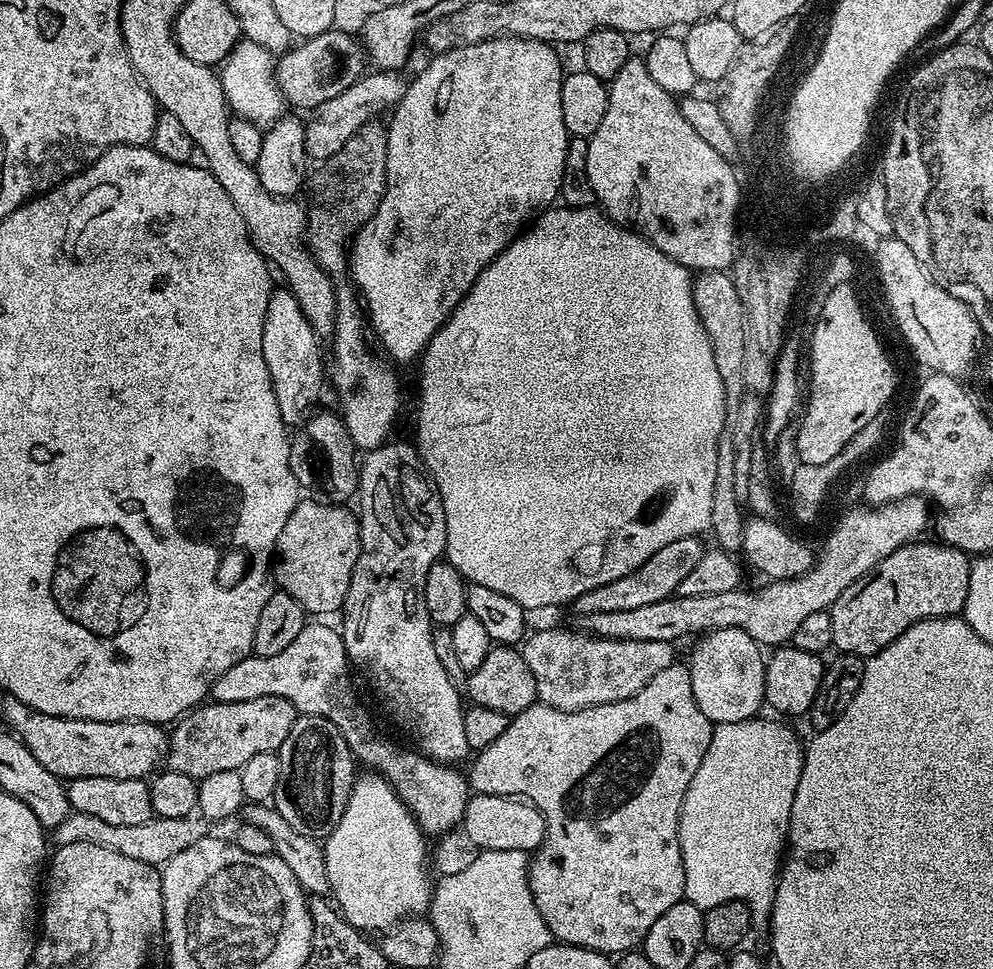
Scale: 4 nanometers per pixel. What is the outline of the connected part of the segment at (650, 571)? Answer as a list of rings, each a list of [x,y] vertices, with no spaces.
[[[687,536],[662,546],[651,558],[646,558],[638,570],[626,574],[626,578],[618,578],[606,586],[598,586],[586,594],[573,600],[570,608],[576,611],[577,617],[586,614],[606,614],[609,610],[635,610],[637,606],[650,606],[654,602],[662,602],[667,596],[675,596],[678,585],[702,562],[706,545],[700,536]]]

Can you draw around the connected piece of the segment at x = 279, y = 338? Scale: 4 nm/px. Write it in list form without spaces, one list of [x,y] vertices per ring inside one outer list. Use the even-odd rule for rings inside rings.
[[[277,287],[266,308],[266,322],[262,326],[262,358],[266,358],[266,370],[270,370],[278,410],[289,426],[303,424],[317,411],[320,391],[324,384],[326,388],[326,352],[320,349],[320,344],[322,337],[306,320],[298,298],[287,287]]]

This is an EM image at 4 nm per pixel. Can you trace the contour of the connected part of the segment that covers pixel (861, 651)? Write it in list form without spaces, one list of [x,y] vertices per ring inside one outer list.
[[[909,542],[882,558],[832,603],[832,648],[837,653],[867,658],[890,646],[898,634],[918,622],[963,613],[972,569],[969,553],[943,542],[920,543]]]

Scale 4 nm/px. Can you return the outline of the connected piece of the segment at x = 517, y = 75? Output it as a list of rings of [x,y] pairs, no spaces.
[[[498,36],[494,40],[483,40],[449,52],[435,53],[431,57],[432,61],[413,80],[407,81],[402,98],[396,103],[396,107],[391,109],[392,121],[387,121],[386,124],[386,190],[382,194],[382,202],[378,202],[378,210],[352,237],[350,280],[353,280],[351,283],[355,291],[362,297],[371,335],[380,339],[381,346],[389,352],[387,355],[393,361],[415,361],[423,353],[430,338],[434,338],[434,334],[448,320],[448,315],[472,289],[478,274],[482,274],[488,263],[520,235],[529,221],[557,203],[570,137],[566,130],[566,122],[562,122],[562,82],[566,68],[560,65],[560,56],[556,52],[559,51],[553,45],[545,44],[543,40],[527,40],[521,36]]]

